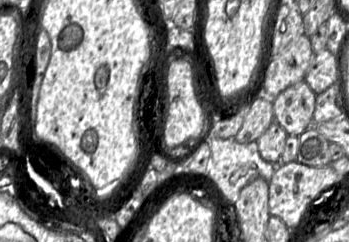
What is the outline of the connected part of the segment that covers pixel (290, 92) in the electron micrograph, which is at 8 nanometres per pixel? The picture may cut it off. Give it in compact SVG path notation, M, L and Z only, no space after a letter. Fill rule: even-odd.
M305 81L288 87L276 98L270 98L273 103L274 120L288 135L299 136L313 125L316 97Z

